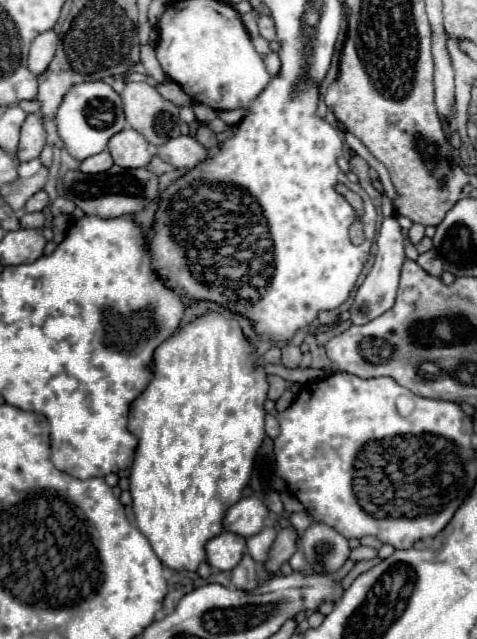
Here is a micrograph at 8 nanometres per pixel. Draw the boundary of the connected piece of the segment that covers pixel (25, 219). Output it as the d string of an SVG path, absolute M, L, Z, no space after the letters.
M26 212L20 216L22 228L42 228L44 226L44 214L42 212Z

